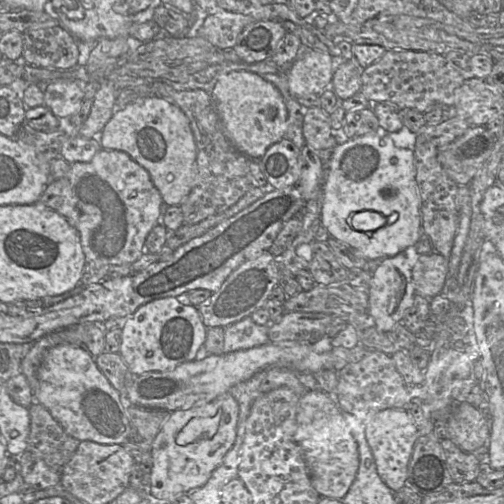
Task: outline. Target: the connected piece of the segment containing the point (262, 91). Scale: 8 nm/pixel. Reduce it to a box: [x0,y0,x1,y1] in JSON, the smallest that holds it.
[211,71,288,160]

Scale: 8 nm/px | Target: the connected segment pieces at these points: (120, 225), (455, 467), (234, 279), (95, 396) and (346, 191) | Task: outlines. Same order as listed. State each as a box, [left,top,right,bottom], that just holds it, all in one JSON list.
[[56,149,163,266],[440,437,480,484],[197,250,280,328],[34,344,133,445],[321,133,423,260]]

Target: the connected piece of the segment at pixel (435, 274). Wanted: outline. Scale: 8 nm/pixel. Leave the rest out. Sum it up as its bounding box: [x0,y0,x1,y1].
[412,253,448,299]

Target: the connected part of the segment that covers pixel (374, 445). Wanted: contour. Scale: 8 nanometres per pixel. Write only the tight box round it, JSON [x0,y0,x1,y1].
[365,408,417,492]

